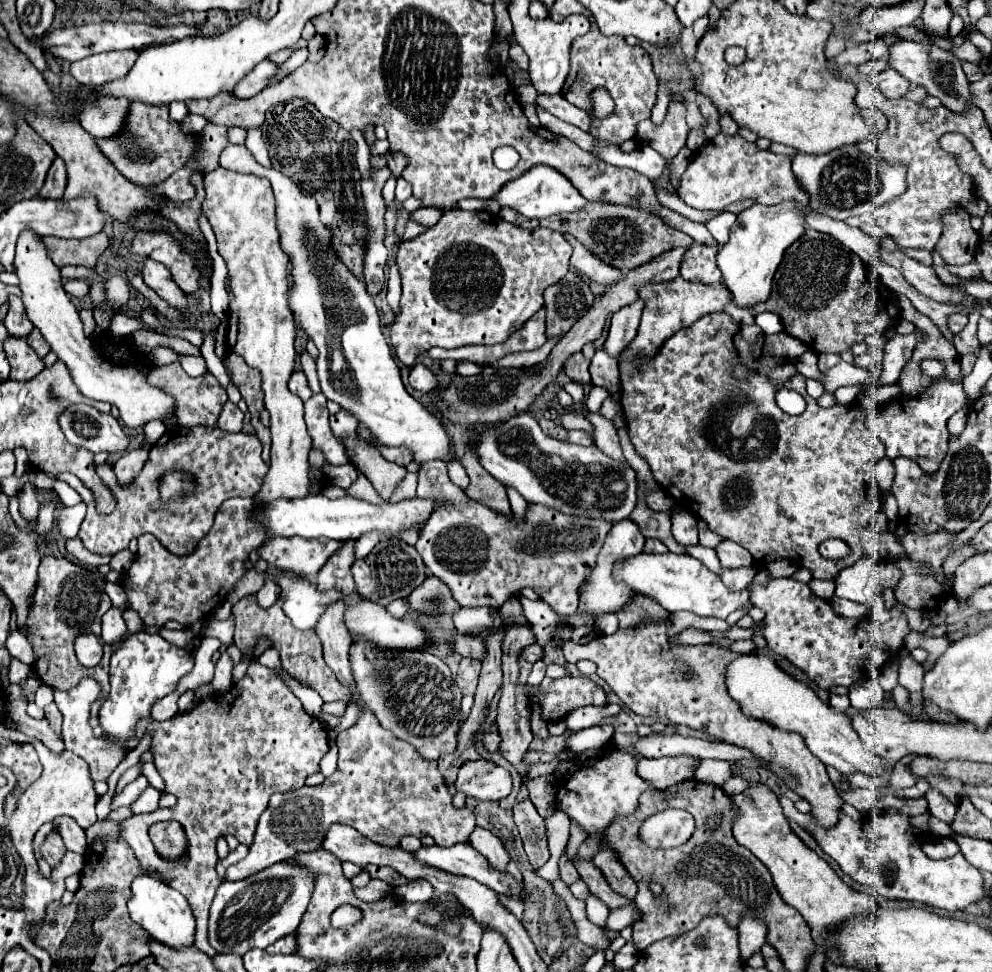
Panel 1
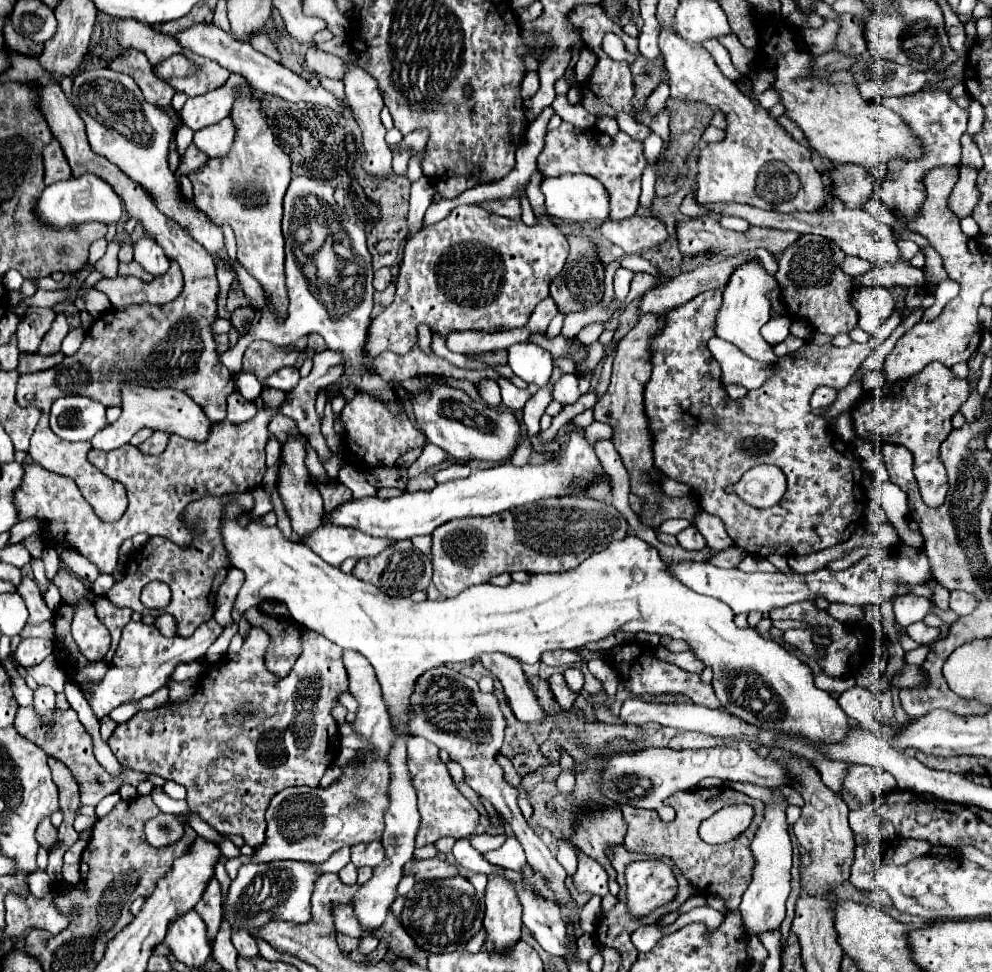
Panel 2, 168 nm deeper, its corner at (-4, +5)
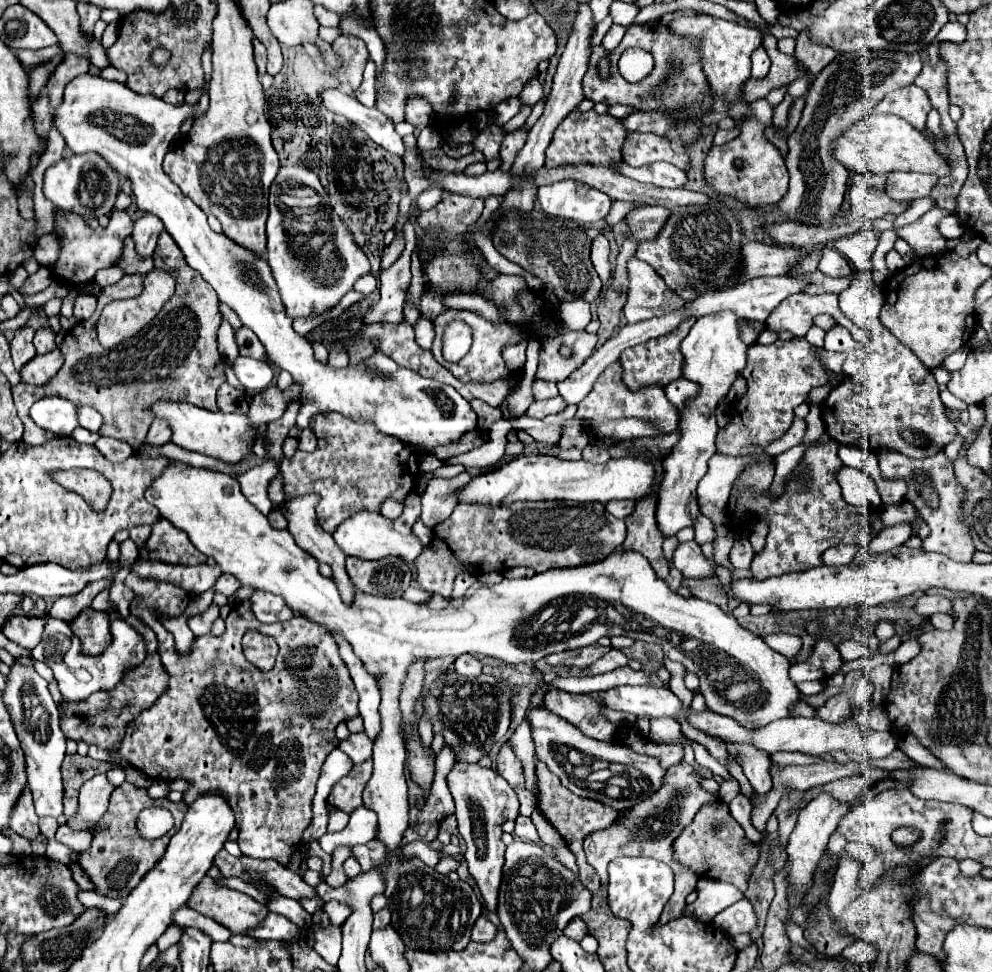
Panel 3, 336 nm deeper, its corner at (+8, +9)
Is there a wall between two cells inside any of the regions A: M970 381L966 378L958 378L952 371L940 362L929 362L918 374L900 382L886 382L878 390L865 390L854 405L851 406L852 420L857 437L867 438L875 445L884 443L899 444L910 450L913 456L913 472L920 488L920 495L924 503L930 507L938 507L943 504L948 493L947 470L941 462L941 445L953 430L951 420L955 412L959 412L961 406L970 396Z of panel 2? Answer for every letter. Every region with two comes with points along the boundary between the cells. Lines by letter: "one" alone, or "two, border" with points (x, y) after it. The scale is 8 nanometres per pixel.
A: one

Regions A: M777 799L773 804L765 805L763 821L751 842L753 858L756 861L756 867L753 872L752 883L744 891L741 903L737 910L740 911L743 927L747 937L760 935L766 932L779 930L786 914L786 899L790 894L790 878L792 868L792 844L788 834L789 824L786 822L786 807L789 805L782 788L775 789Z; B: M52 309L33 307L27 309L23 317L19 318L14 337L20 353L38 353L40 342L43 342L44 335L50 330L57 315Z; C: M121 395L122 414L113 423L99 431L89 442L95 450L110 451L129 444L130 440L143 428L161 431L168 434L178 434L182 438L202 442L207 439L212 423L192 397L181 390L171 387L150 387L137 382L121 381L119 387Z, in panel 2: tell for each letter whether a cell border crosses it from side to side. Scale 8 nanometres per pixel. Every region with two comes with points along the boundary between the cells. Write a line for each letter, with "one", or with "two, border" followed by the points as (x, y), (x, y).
A: one
B: one
C: one

